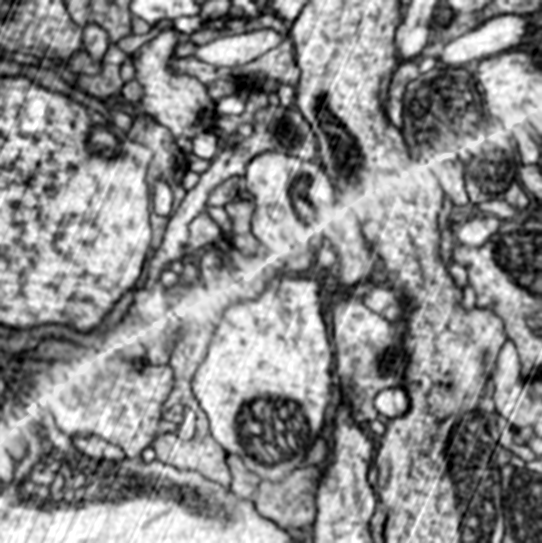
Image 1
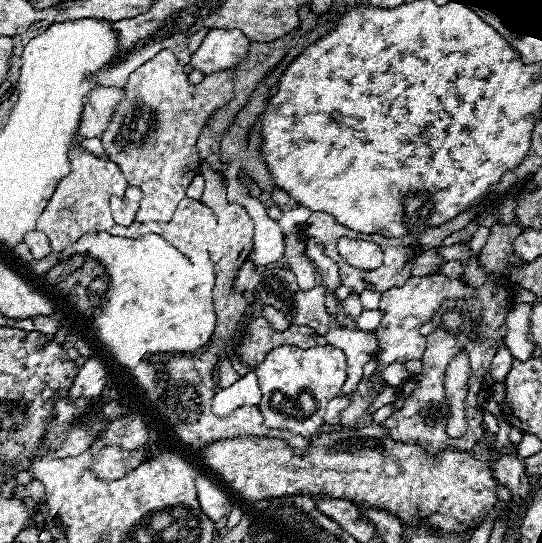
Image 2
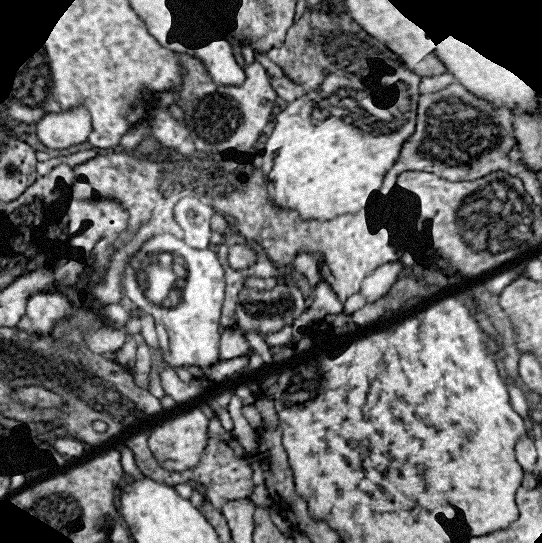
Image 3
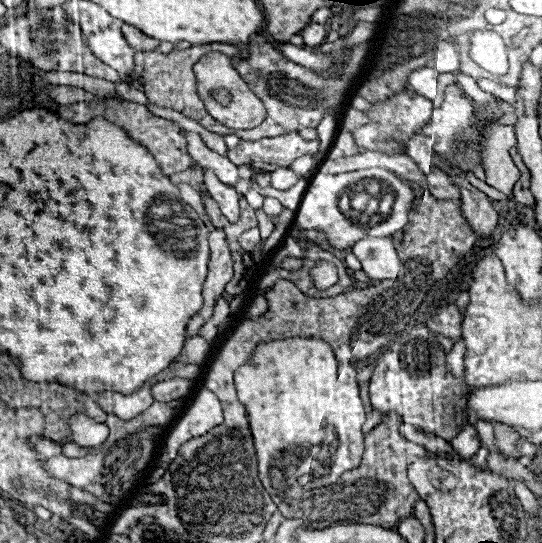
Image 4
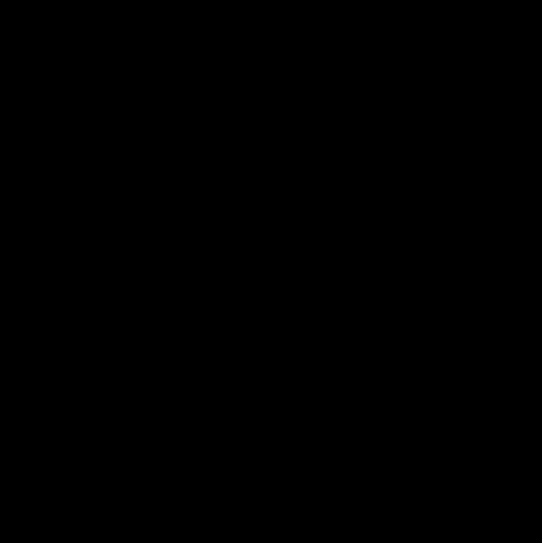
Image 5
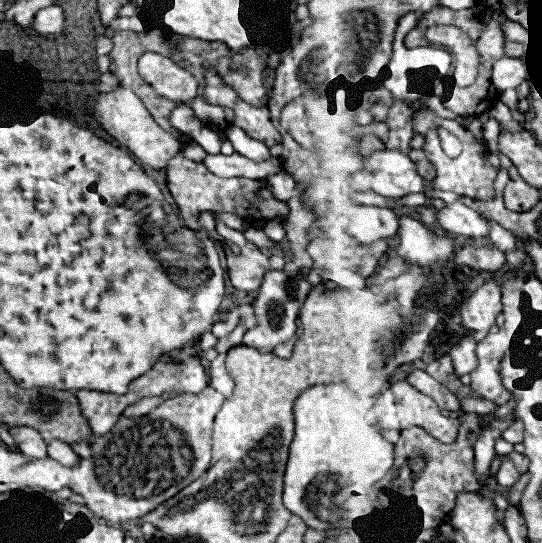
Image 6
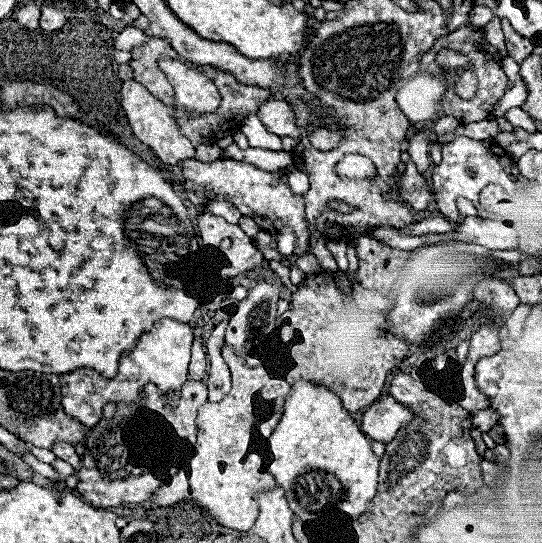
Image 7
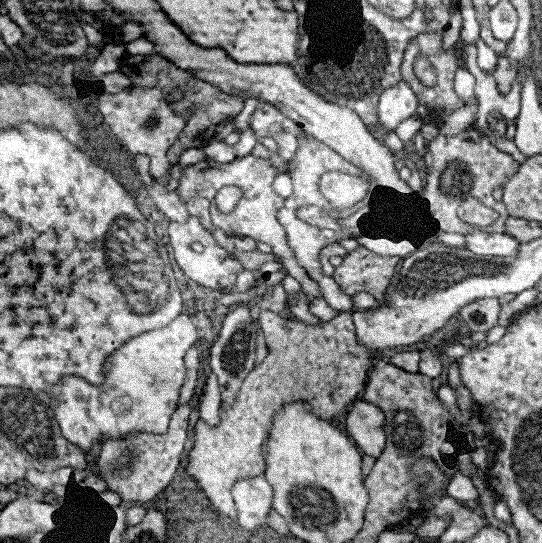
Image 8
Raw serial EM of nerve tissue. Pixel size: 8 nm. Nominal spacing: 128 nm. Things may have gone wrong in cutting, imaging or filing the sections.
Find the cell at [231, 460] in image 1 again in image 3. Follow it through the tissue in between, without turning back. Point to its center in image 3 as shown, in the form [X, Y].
[435, 83]

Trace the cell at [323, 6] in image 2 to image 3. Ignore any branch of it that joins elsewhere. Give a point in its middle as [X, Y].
[530, 371]

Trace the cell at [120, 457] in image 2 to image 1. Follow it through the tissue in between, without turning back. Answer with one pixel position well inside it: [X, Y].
[515, 403]

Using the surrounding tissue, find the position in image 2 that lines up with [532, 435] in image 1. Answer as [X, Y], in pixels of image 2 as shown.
[0, 491]

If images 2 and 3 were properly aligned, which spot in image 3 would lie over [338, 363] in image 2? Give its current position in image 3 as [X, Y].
[195, 347]

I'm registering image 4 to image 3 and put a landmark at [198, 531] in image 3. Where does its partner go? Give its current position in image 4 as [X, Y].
[158, 22]

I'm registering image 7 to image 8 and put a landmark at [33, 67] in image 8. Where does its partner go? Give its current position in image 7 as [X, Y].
[62, 54]

